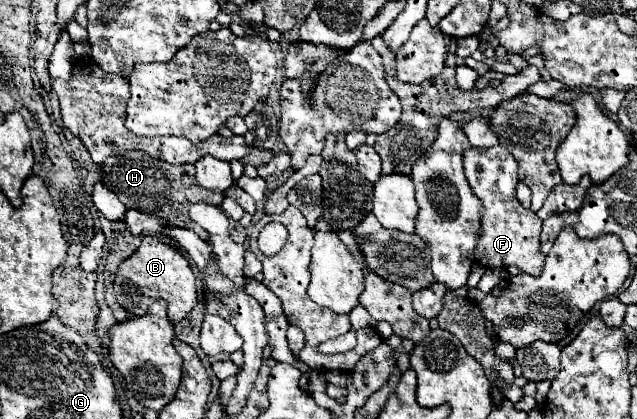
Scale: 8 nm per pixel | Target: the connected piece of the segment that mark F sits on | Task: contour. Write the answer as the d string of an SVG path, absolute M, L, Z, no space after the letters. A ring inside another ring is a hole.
M500 144L490 148L468 148L464 152L464 170L472 192L482 202L482 228L476 244L478 264L490 270L518 266L522 272L538 276L546 260L540 252L542 220L532 210L522 208L516 200L516 184L520 178L514 156Z

